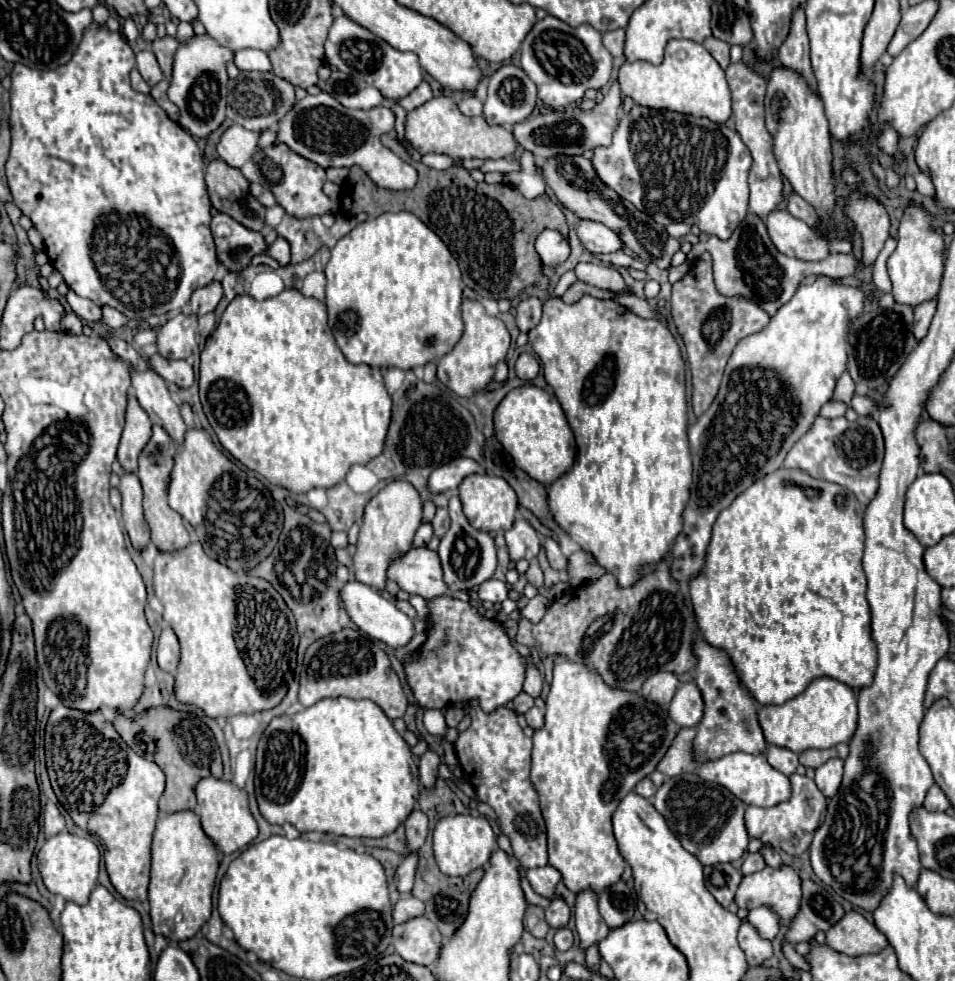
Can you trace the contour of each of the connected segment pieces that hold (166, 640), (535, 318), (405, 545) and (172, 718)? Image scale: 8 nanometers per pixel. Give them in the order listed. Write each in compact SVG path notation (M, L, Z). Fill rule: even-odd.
M170 627L162 629L156 653L158 653L160 669L176 675L176 667L178 667L178 661L180 661L180 645L178 645L176 633Z
M528 297L524 301L518 303L516 307L518 315L516 315L516 323L520 327L522 333L528 333L530 329L534 329L540 323L540 315L542 315L542 301L536 297Z
M406 481L388 483L372 501L366 505L366 513L360 525L358 549L354 553L354 579L374 587L376 591L386 589L386 569L394 559L404 557L412 549L412 539L422 519L422 499L418 491Z
M152 707L134 715L132 719L118 713L114 717L114 729L132 751L154 761L166 773L166 789L160 797L162 815L194 809L196 783L204 777L222 777L222 759L214 733L194 713L176 711L172 707Z

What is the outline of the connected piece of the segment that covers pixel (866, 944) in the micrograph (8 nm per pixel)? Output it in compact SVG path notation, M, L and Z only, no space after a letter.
M848 911L836 925L832 925L832 929L828 929L826 943L834 951L852 957L878 953L888 945L886 937L856 911Z

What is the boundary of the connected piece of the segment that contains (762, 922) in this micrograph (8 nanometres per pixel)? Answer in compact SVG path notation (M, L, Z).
M762 905L762 907L756 907L748 913L748 921L760 931L760 935L764 939L774 939L780 931L780 917L776 917L776 911L768 905Z

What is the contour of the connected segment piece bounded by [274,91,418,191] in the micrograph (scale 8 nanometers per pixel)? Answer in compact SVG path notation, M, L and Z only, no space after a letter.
M320 91L316 95L306 95L304 99L296 101L294 107L278 121L274 145L284 143L294 153L324 169L360 165L376 185L394 191L406 191L416 185L418 173L412 165L396 157L380 143L380 135L392 129L394 113L388 107L374 107L370 111L346 109L326 91Z

